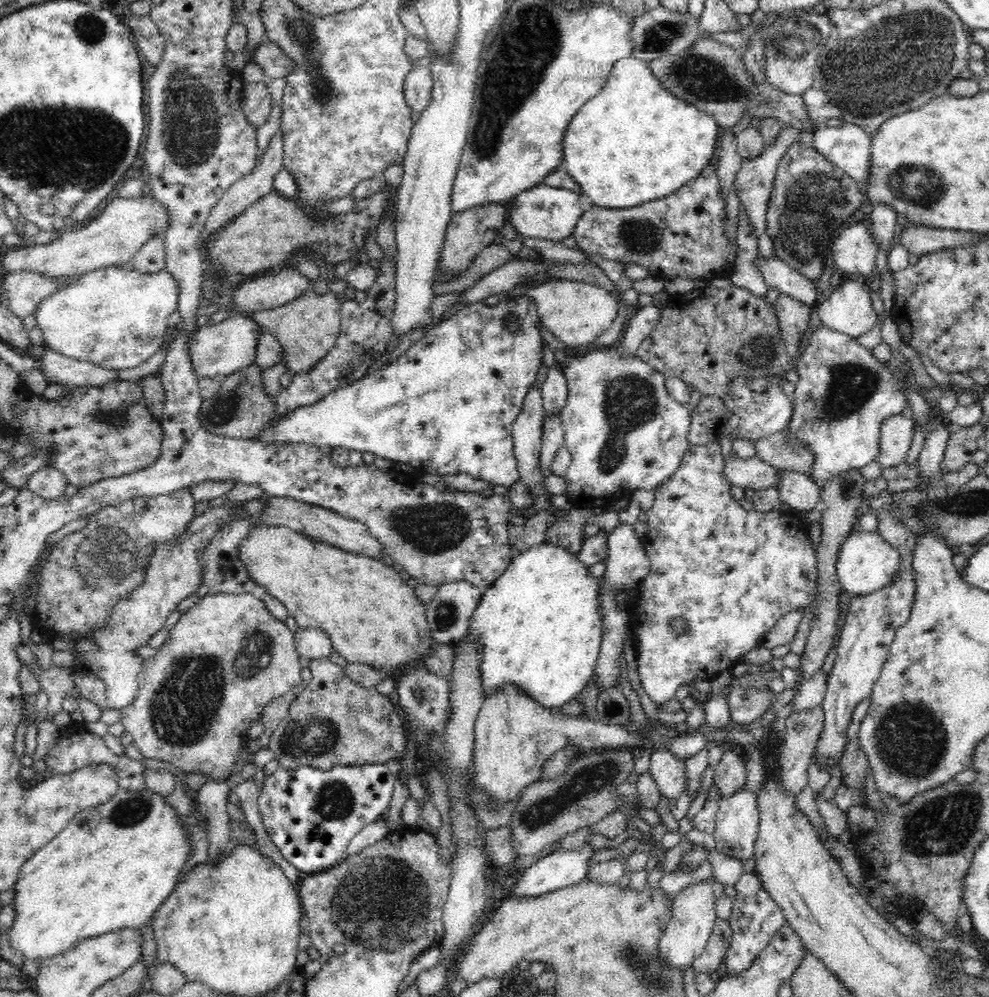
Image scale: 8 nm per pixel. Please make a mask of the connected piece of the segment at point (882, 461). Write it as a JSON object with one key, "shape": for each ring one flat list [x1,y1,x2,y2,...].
{"shape":[[904,415,890,416,881,426,881,441,876,462,882,469,898,466,910,450,915,423]]}

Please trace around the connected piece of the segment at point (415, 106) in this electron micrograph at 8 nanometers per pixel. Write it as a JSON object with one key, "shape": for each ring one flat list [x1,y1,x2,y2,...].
{"shape":[[413,67,406,75,404,96,406,104,414,113,421,113,430,102,433,78,430,67]]}

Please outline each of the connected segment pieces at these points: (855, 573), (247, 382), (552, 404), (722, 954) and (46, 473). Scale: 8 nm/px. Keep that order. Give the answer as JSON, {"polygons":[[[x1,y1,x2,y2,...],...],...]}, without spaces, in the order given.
{"polygons":[[[857,527,846,535,839,546,835,569,843,590,848,592,850,598,870,594,895,581,901,569,900,552,892,548,878,531,869,532]],[[254,362,246,368,218,378,218,392,203,401,198,414,206,430,215,435,237,439,252,439,259,435,263,426,276,417,276,398,266,393,262,372,262,367]],[[559,364,547,372,547,378,542,384,541,393,545,414,547,416,561,414,567,402,568,389,563,368]],[[720,917,714,923,712,934,702,954,690,966,694,968,695,974,704,974,704,972,714,972,720,968,720,964,726,958,728,948,732,944,733,930,729,920,724,920]],[[52,466,36,470,26,481,26,488,45,499,56,500,64,497,68,486,65,474]]]}

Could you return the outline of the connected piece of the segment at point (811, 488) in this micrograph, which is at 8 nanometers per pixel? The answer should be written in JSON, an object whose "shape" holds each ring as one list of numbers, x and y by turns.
{"shape":[[779,470,777,491,784,503,796,513,803,514,822,503,822,487,809,478,808,474]]}

